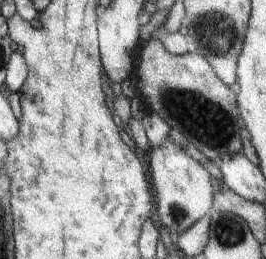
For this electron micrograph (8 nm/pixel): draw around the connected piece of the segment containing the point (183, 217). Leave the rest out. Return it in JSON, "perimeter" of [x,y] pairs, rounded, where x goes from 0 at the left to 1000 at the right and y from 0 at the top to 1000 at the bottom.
{"perimeter":[[[632,529],[609,556],[564,564],[560,641],[579,757],[586,761],[586,826],[635,896],[658,915],[741,849],[797,815],[801,734],[789,672],[684,571],[662,564]]]}

